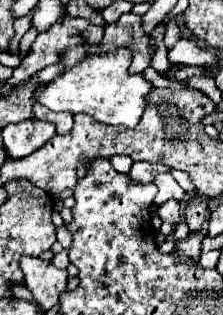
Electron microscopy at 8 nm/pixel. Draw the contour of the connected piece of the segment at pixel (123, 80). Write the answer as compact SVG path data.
M120 49L116 53L104 55L88 55L82 63L58 75L54 81L46 85L42 95L36 97L38 103L46 105L52 111L70 111L70 113L86 113L100 123L106 125L124 125L136 127L140 115L144 111L144 103L148 93L154 89L150 81L144 79L142 73L128 73L132 63L132 51Z

